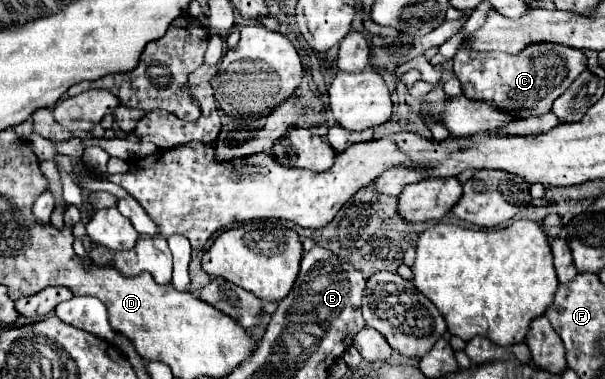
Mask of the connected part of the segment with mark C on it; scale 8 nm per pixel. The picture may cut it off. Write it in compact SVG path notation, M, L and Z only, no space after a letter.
M462 44L458 54L454 56L454 76L462 82L464 94L472 100L482 100L486 104L502 108L502 112L510 112L514 118L528 118L528 116L542 116L550 112L552 102L586 70L586 56L582 50L574 50L560 44L532 44L518 56L498 54L498 52L474 52Z

